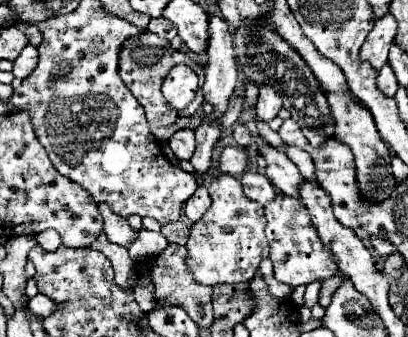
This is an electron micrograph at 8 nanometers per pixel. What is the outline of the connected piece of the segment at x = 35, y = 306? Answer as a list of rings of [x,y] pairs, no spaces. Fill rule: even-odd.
[[[37,294],[35,298],[31,298],[27,306],[29,306],[35,314],[39,314],[39,316],[43,316],[43,318],[47,318],[47,316],[55,310],[53,302],[51,302],[47,296],[43,296],[43,294]]]

